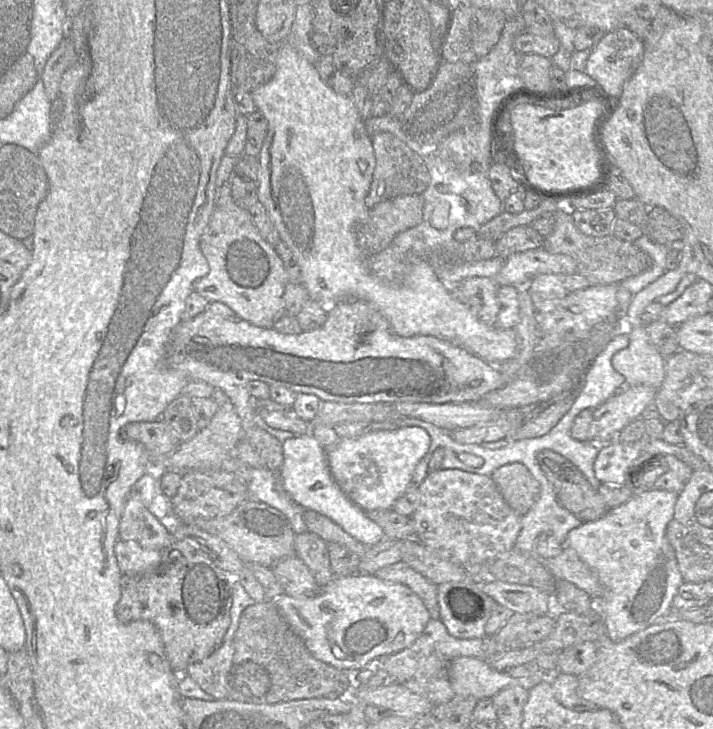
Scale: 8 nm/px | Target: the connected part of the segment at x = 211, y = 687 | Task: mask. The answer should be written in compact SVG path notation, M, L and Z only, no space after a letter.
M224 641L209 657L191 664L185 675L215 700L228 699L227 676L234 657L234 642Z

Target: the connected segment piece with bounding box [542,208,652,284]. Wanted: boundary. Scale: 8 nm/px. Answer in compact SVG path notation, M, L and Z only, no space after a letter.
M559 208L554 213L554 230L544 239L542 248L552 254L571 256L576 262L577 273L585 276L594 284L617 284L650 269L651 257L633 242L621 240L614 235L594 237L582 233L574 223L572 211Z

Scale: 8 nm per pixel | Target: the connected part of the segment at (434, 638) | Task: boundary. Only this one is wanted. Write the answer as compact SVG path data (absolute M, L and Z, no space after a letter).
M513 612L507 624L496 634L471 639L460 639L450 635L440 619L430 618L420 636L404 650L389 656L380 657L363 669L340 670L340 673L353 676L360 671L370 669L373 670L374 674L377 669L383 668L394 677L395 683L424 696L434 705L440 705L450 701L455 696L448 676L448 666L452 660L460 656L487 660L493 656L500 655L509 650L509 642L518 639L519 632L534 615L538 614Z

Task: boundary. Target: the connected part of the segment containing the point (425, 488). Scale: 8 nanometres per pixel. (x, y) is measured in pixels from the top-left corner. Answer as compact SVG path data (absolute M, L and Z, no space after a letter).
M459 469L436 470L427 475L419 487L420 503L412 515L414 537L439 557L461 567L482 563L515 547L522 515L503 498L490 476Z

